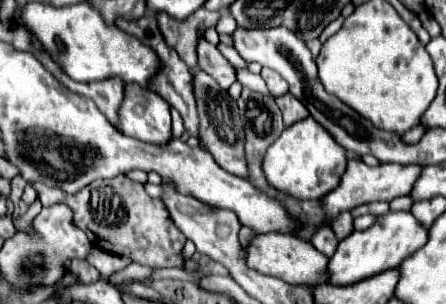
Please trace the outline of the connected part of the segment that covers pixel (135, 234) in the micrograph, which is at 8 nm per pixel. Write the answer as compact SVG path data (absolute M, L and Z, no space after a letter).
M118 175L112 179L98 179L76 195L68 195L58 187L46 187L40 182L33 183L33 187L44 207L54 203L70 205L74 211L74 223L88 235L96 249L122 255L140 265L150 265L158 269L186 265L180 257L180 249L186 243L186 237L172 223L164 203L152 199L140 183Z

